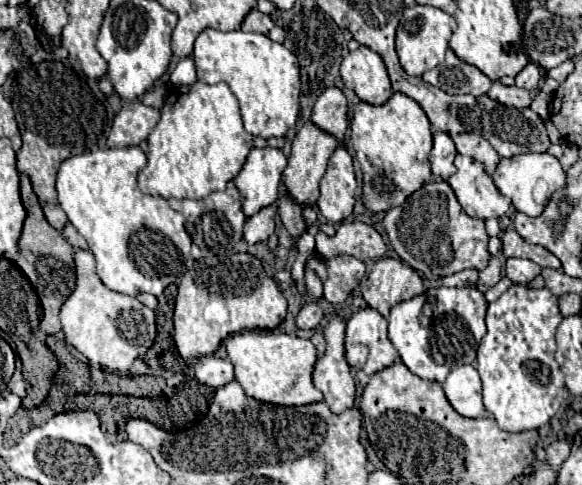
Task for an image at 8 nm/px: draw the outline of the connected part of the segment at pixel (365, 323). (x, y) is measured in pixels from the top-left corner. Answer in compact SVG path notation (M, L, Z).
M376 309L356 311L346 325L346 361L350 367L374 375L398 361L398 351L386 333L388 321Z

